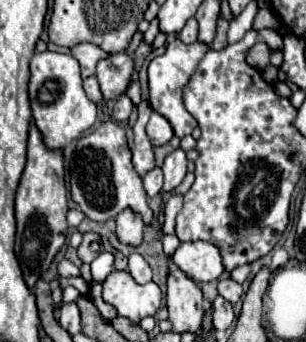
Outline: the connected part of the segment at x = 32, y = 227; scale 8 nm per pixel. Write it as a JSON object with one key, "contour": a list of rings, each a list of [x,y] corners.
{"contour":[[[30,122],[28,132],[28,162],[20,178],[16,194],[16,256],[20,260],[26,284],[32,288],[36,280],[48,270],[56,252],[64,246],[66,240],[66,182],[64,182],[64,156],[62,150],[48,150],[44,146],[44,136],[36,130],[36,124]]]}

